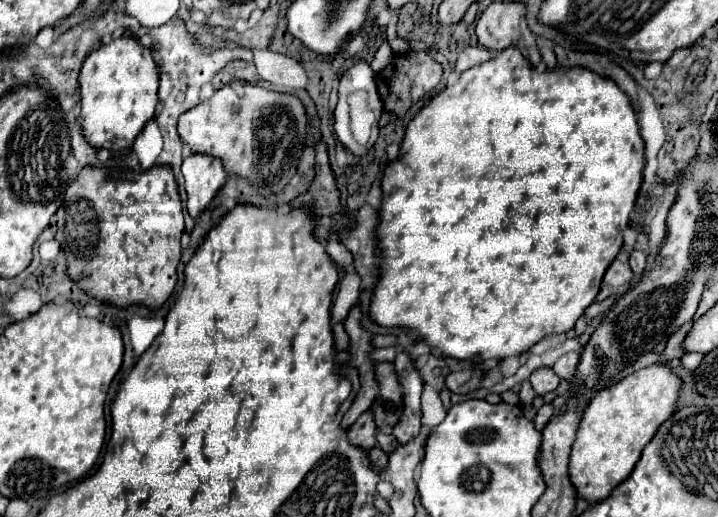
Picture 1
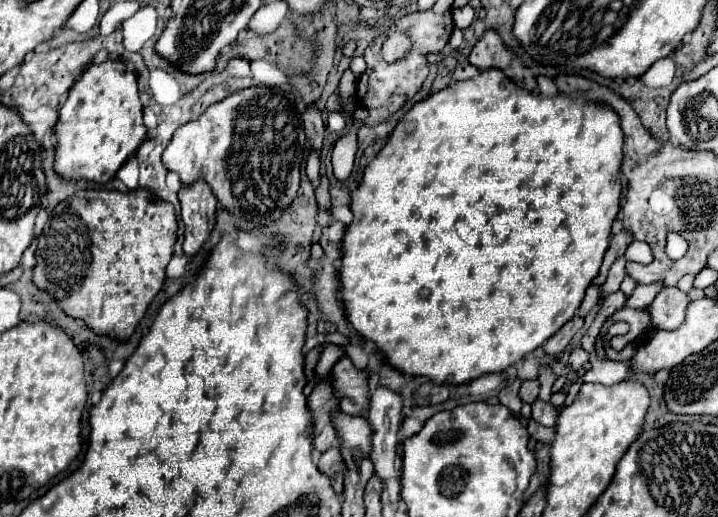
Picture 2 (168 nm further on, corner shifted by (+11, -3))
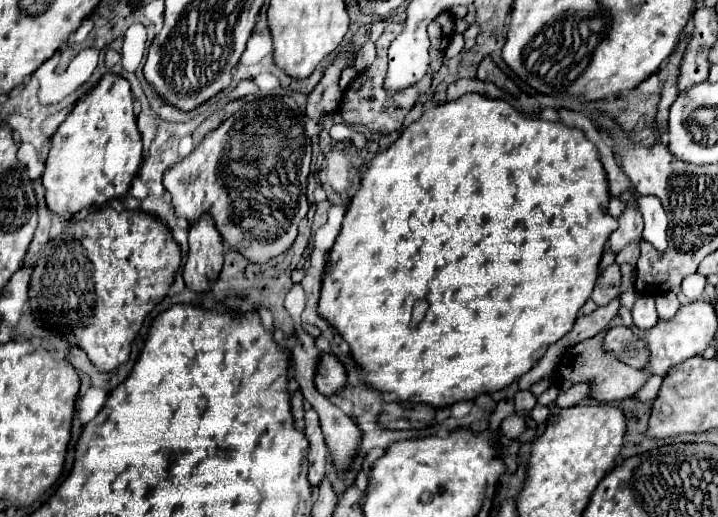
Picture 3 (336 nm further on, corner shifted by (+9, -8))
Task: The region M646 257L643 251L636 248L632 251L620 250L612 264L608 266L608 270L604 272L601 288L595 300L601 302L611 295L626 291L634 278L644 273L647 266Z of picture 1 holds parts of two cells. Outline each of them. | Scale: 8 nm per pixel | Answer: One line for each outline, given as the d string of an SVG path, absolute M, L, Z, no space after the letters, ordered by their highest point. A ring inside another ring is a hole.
M636 250L628 251L629 254L629 267L632 268L634 278L640 277L644 273L647 266L646 254L643 251Z
M620 250L612 264L608 266L608 270L604 272L601 288L595 300L601 302L611 295L622 294L631 286L633 280L633 271L629 267L628 251Z

